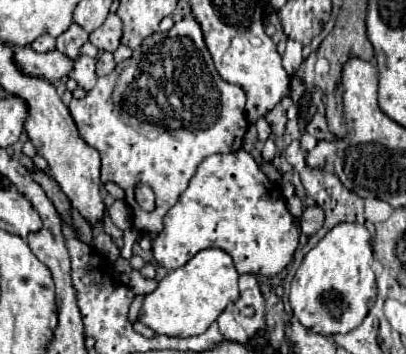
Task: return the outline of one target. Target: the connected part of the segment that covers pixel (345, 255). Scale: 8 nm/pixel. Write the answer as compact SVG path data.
M337 224L331 228L315 248L311 248L301 262L291 284L289 302L293 316L309 330L333 336L355 330L369 314L377 298L375 274L371 270L373 248L371 234L363 224Z

